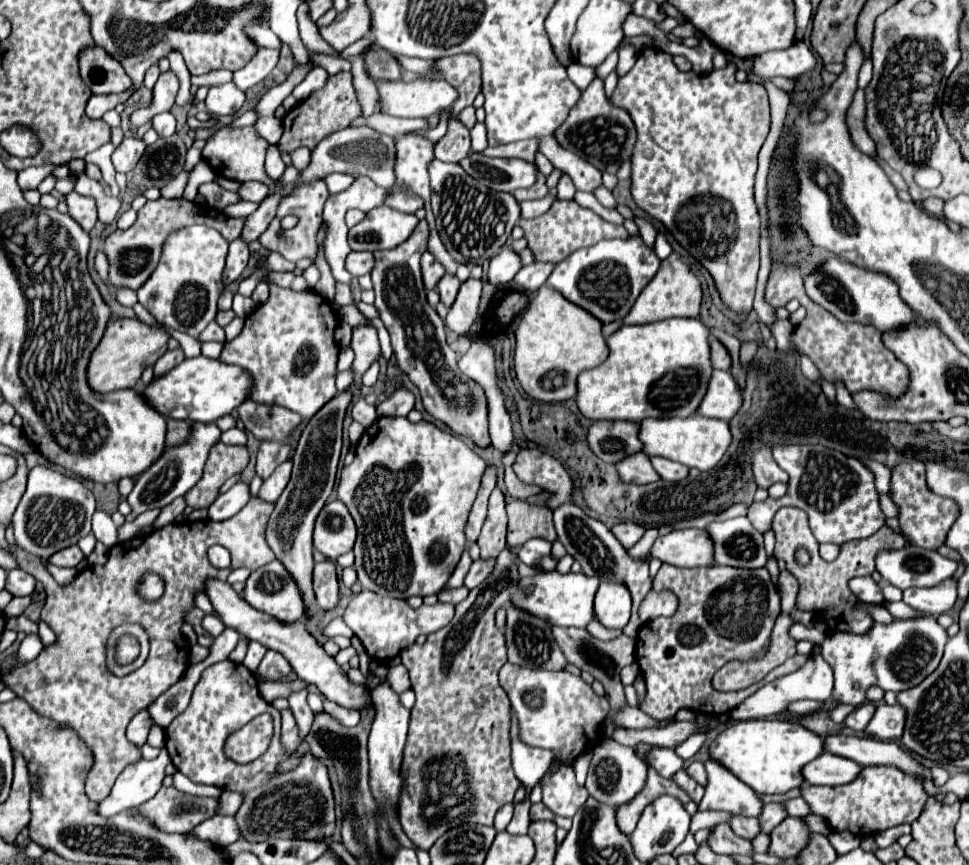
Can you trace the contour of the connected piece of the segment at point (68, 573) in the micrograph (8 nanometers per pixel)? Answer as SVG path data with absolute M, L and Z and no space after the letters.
M45 563L45 569L51 573L51 577L53 577L59 585L69 585L69 583L75 579L75 575L77 575L77 569L73 569L73 567L63 569L63 567L57 567L57 565L51 565L51 563Z

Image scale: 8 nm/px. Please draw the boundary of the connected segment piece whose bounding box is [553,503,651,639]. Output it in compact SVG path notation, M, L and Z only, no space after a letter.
M561 505L559 509L553 511L553 517L555 517L555 529L557 529L557 535L559 535L559 541L563 543L563 547L567 549L567 553L581 563L583 567L583 573L587 575L593 575L593 577L599 577L601 581L613 581L615 575L623 575L623 581L625 585L629 587L631 591L631 597L633 597L633 613L631 613L631 621L625 625L623 633L629 635L629 637L637 637L637 631L641 627L641 619L637 615L637 609L641 605L641 601L645 599L645 595L649 593L651 589L651 577L649 577L649 565L645 561L639 561L639 559L631 559L627 555L627 551L621 547L621 543L613 537L611 529L607 529L601 521L597 519L591 519L587 517L577 505Z

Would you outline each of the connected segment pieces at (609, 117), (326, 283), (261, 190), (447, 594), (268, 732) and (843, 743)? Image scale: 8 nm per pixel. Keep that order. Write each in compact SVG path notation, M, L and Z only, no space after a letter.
M595 79L583 91L583 97L571 109L565 123L559 127L557 139L565 149L577 153L581 159L595 165L601 173L617 175L621 163L631 159L637 133L635 133L635 123L631 121L631 115L625 109L619 109L609 103L603 89L603 79Z
M321 225L319 237L317 237L317 241L319 241L319 257L315 259L315 265L317 265L317 269L319 269L321 273L321 278L315 285L314 290L324 299L332 301L335 296L336 281L332 276L327 259L325 259L325 255L323 255L323 241L325 241L325 235L327 235L327 225Z
M247 181L247 183L241 183L237 195L241 197L241 201L261 203L267 197L267 187L263 183L257 183L257 181Z
M457 587L457 589L443 589L437 597L439 597L439 601L449 601L449 603L459 603L459 601L463 601L465 597L469 595L469 589L467 587Z
M263 713L255 717L251 723L247 723L243 729L231 733L231 737L227 737L225 755L239 765L247 765L259 759L269 749L271 737L273 737L271 715Z
M831 735L825 737L825 751L831 751L835 755L847 757L857 761L863 767L875 767L875 765L895 765L903 773L911 777L921 777L923 789L933 795L935 785L931 781L931 771L917 763L901 745L893 741L877 741L869 737L845 737L845 735Z

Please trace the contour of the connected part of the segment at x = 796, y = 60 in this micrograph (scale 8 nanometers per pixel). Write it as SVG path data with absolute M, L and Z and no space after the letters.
M803 41L793 43L789 49L783 51L767 51L755 57L755 75L763 77L769 83L771 77L801 77L817 67L817 57L809 45Z

